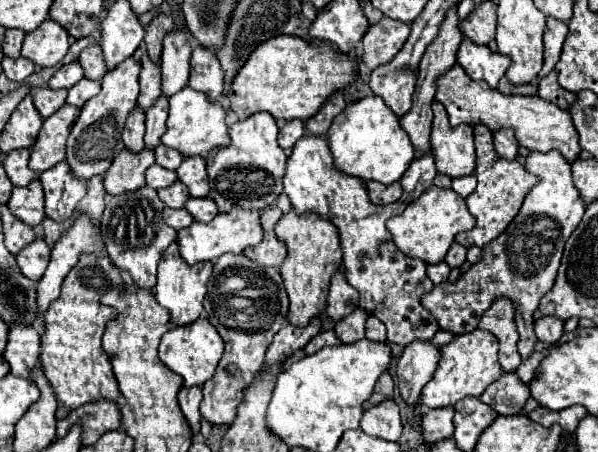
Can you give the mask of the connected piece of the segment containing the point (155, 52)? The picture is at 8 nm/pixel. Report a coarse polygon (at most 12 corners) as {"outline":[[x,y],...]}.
{"outline":[[156,16],[146,28],[148,58],[158,64],[162,38],[176,30],[170,16]]}

